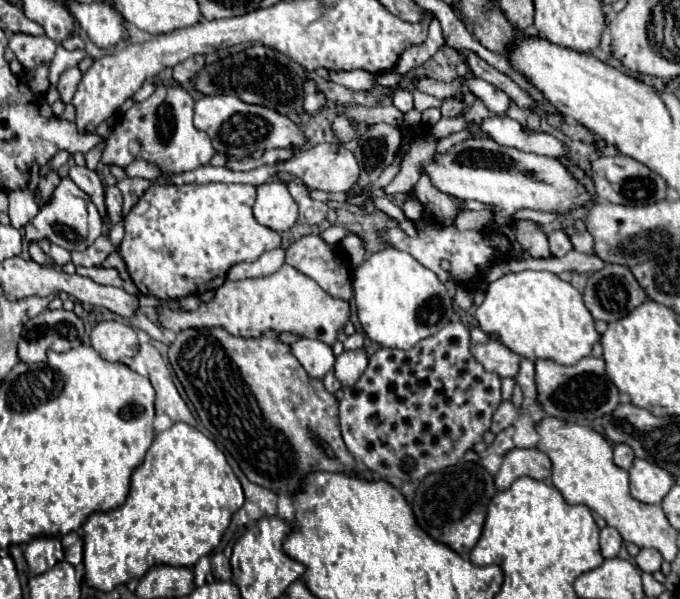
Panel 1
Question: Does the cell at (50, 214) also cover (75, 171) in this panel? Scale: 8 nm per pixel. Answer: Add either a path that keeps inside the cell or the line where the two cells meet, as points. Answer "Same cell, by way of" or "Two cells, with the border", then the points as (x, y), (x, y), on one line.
Two cells, with the border (69, 176), (72, 182), (82, 192), (86, 192), (89, 199), (96, 205), (105, 229)

